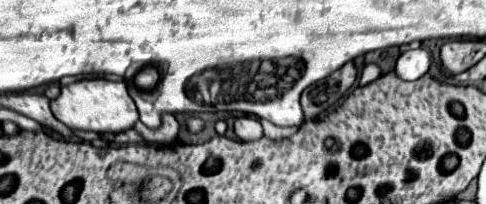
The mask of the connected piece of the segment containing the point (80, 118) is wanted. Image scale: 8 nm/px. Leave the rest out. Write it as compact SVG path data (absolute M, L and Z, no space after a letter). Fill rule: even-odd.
M81 79L67 87L61 87L61 95L51 101L51 111L69 129L83 129L95 133L121 133L133 127L139 119L135 101L127 93L125 81L107 79Z

